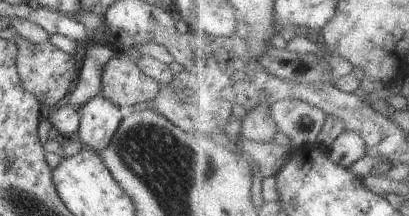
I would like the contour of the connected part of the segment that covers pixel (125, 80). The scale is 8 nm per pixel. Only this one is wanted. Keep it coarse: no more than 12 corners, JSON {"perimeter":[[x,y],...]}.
{"perimeter":[[128,51],[101,72],[99,94],[117,107],[153,100],[161,85]]}

